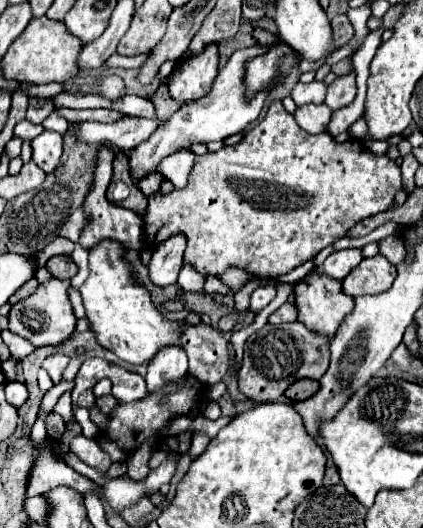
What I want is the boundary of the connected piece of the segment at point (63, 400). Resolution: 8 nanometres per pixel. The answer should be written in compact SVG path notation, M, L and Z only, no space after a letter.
M66 390L66 392L60 396L58 404L54 406L54 412L58 412L58 414L64 418L64 422L70 420L70 416L72 416L72 408L70 408L70 390Z

